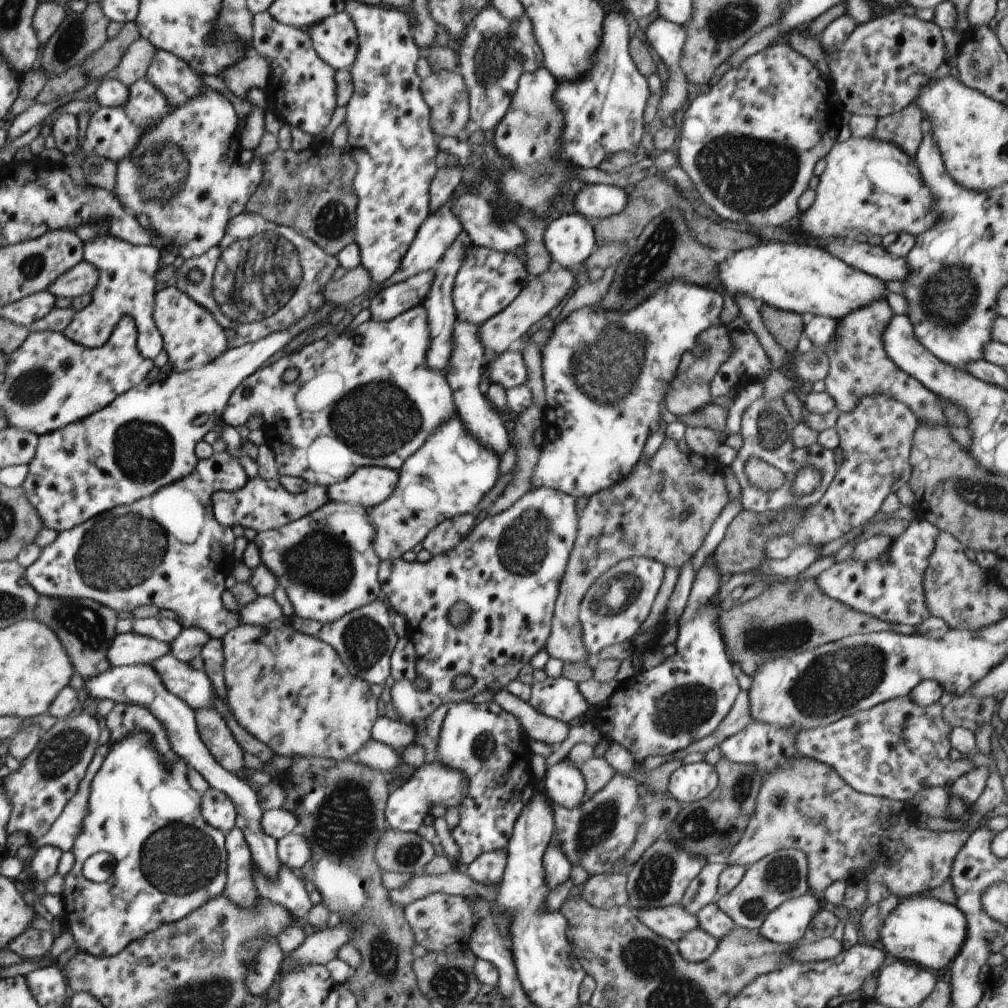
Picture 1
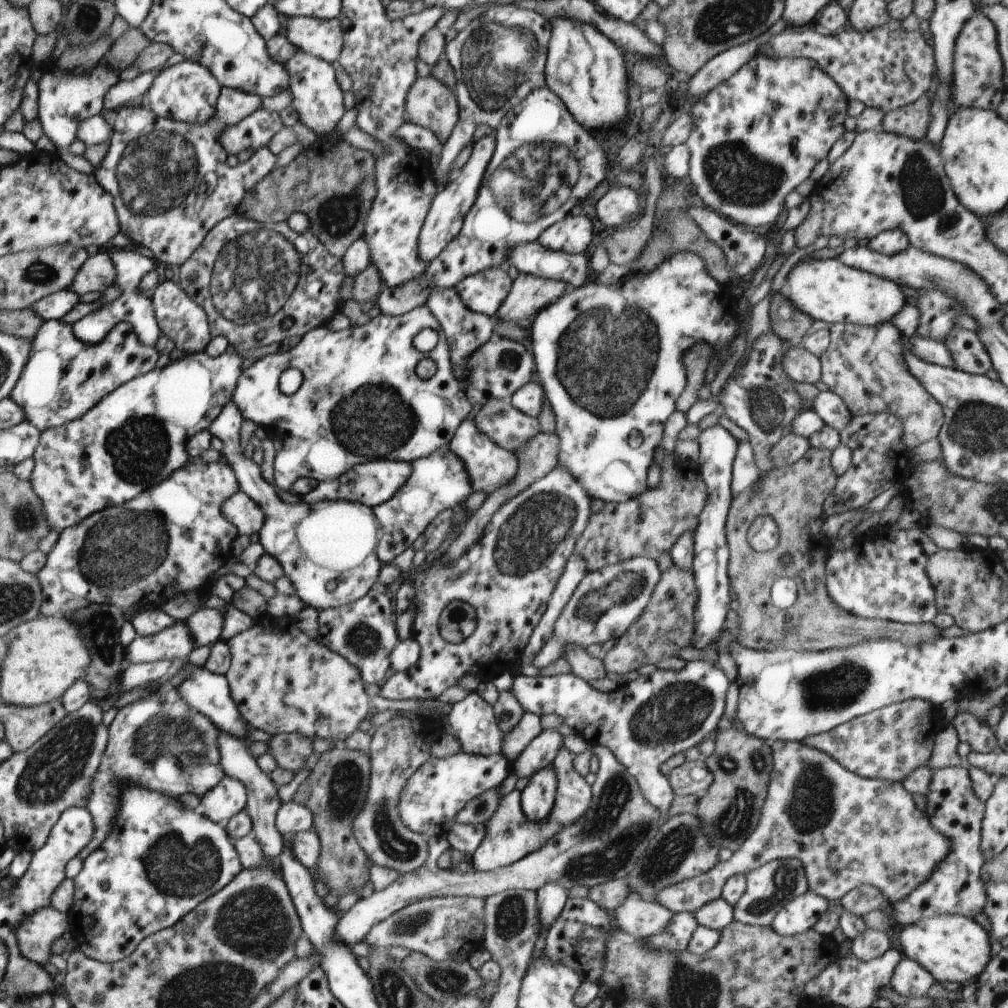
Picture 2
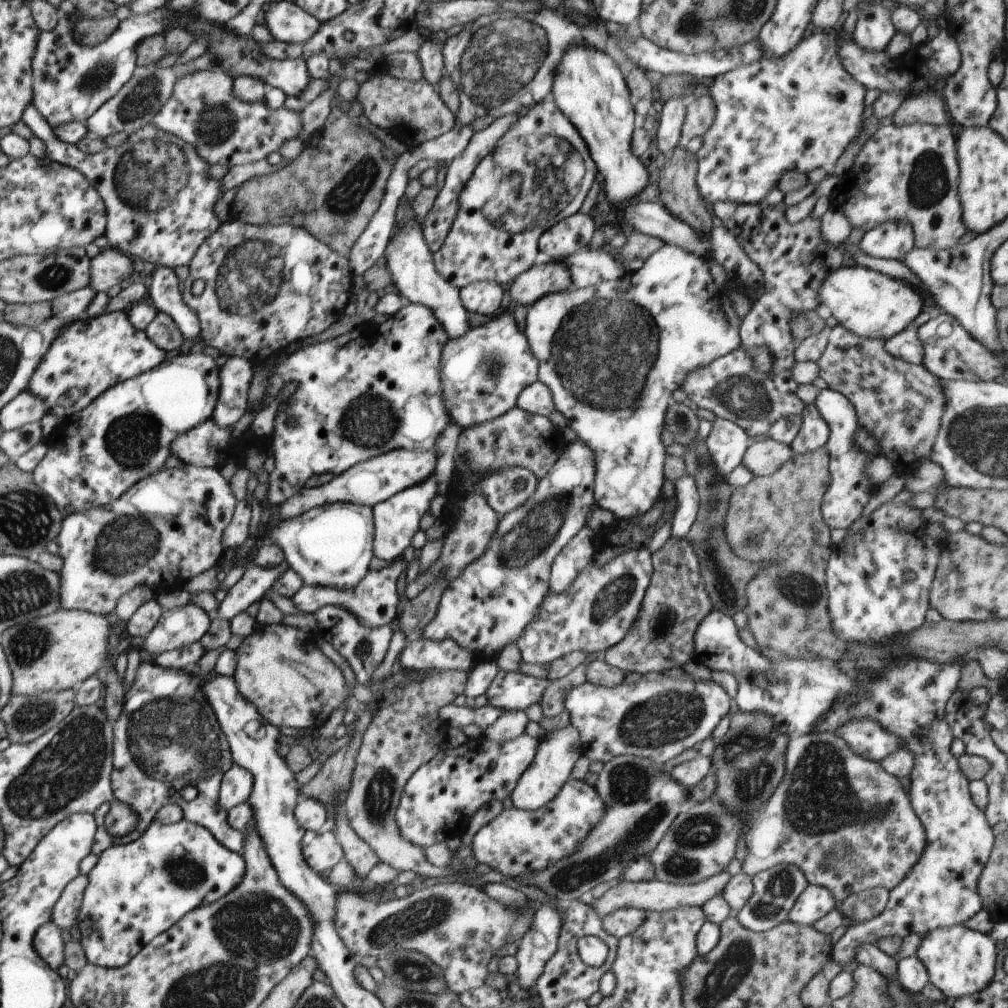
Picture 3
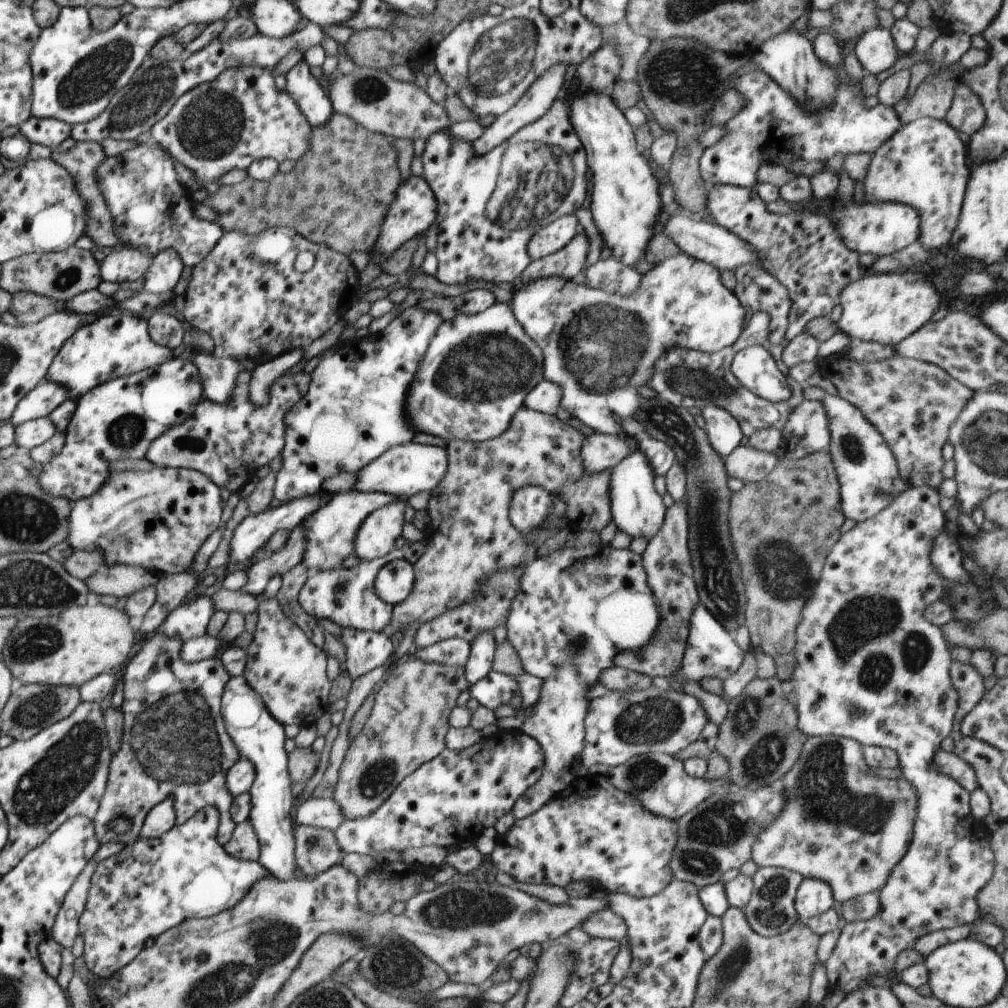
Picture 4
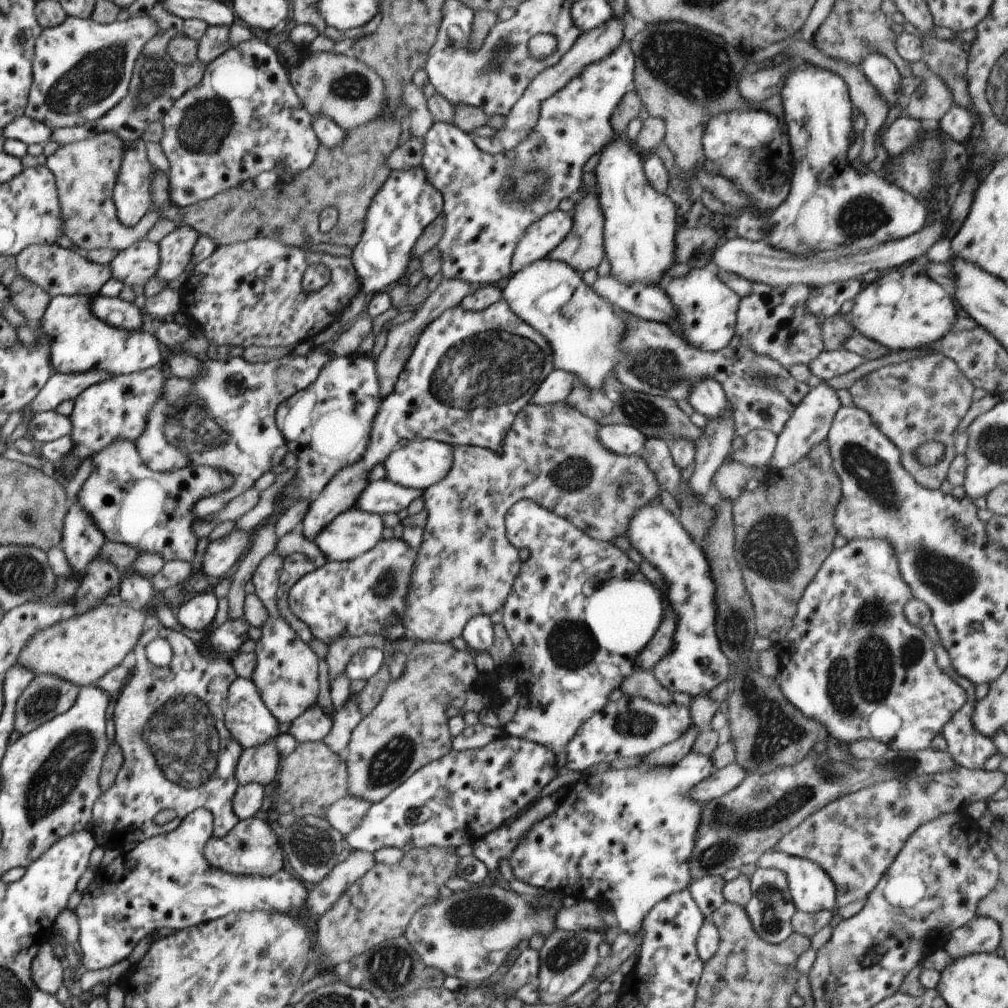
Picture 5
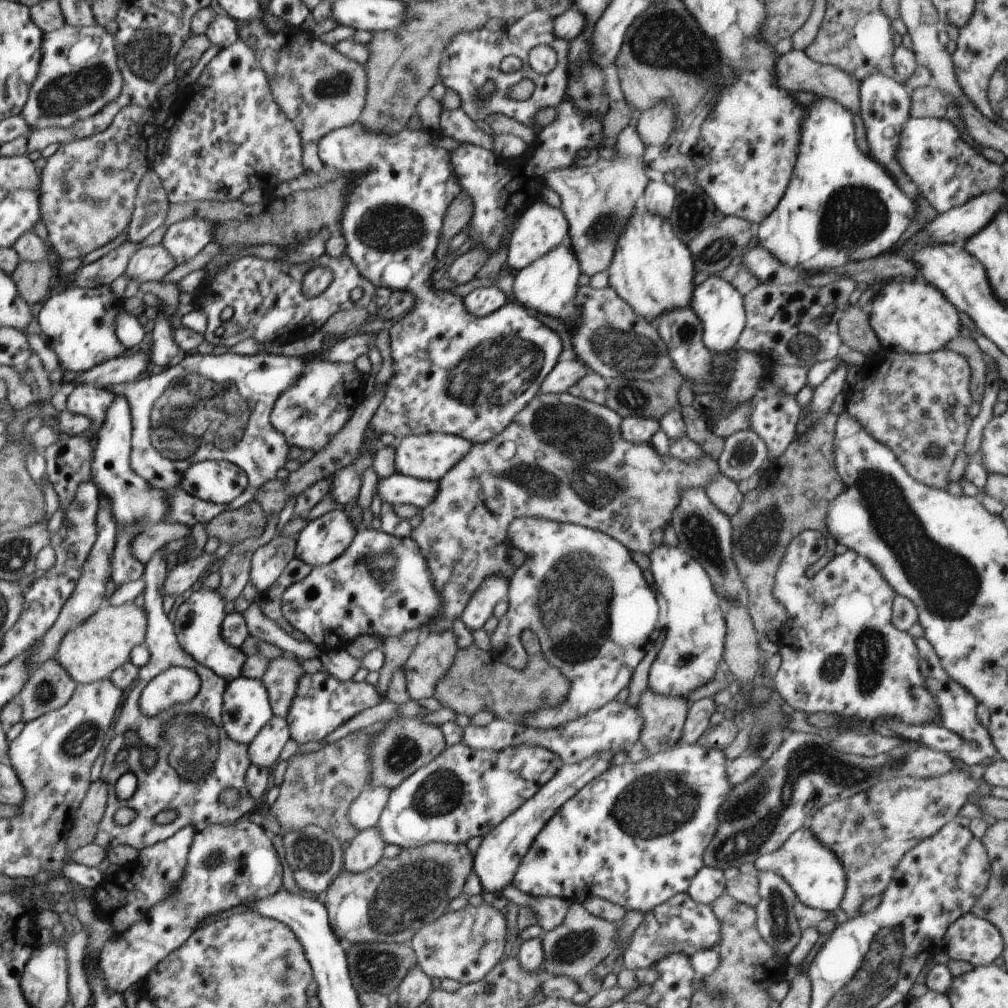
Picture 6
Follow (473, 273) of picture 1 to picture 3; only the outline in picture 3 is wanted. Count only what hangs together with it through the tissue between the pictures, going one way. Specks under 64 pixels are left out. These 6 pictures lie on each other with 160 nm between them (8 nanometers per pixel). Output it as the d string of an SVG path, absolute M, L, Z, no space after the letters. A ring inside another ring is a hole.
M472 282L460 289L460 298L468 312L494 314L502 304L502 287L496 282Z

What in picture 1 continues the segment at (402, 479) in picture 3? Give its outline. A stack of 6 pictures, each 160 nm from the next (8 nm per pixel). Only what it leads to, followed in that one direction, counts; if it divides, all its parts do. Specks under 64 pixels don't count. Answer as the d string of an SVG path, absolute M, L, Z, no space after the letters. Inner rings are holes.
M376 466L361 467L347 480L327 486L330 501L370 509L385 502L398 483L398 471Z

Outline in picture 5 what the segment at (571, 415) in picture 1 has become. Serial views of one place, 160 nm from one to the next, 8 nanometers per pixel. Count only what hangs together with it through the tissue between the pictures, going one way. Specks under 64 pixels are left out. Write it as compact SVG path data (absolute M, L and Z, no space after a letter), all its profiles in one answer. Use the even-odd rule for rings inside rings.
M540 259L534 261L532 264L525 266L524 269L519 270L517 273L513 273L508 280L501 285L503 291L503 299L510 306L510 310L514 311L524 322L534 326L540 334L543 334L544 338L550 343L551 349L553 350L553 368L562 369L575 374L576 380L580 381L583 385L588 388L602 388L604 384L604 378L606 376L614 376L613 368L617 365L617 362L625 355L625 351L621 350L619 344L623 337L623 330L625 329L625 319L621 317L620 310L616 310L612 306L610 301L602 298L593 288L589 287L584 283L582 274L579 273L574 267L571 267L567 262L555 261L554 259ZM714 267L692 269L688 276L670 278L664 290L679 310L679 332L688 343L707 353L727 348L735 335L741 296L718 278ZM646 505L630 521L629 537L632 547L662 574L667 587L667 600L676 618L673 645L650 670L654 678L670 693L687 692L692 697L708 695L723 680L732 680L730 661L720 649L716 635L716 592L711 566L704 550L684 530L662 505Z

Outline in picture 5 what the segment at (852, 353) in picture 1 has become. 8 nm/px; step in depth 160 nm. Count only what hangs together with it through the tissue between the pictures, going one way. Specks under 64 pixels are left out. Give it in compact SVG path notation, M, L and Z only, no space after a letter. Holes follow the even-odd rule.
M942 353L924 358L910 359L891 364L858 379L850 389L854 404L865 410L872 422L901 450L901 463L924 488L939 489L948 474L954 450L954 435L972 402L975 386L958 368L958 365ZM926 441L938 441L945 445L945 456L935 466L920 464L912 452Z

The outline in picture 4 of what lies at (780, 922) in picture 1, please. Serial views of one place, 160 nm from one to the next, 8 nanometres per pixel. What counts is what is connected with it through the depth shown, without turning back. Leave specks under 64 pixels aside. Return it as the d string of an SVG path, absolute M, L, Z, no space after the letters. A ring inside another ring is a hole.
M803 877L795 896L795 909L801 920L820 916L834 906L831 886L823 880Z

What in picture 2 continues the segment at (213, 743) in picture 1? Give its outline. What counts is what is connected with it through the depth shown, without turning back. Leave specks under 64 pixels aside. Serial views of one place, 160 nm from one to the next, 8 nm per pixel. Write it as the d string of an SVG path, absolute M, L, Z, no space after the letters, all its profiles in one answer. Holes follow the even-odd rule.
M218 730L218 752L220 752L220 764L222 764L222 770L224 770L224 776L230 778L236 778L238 782L244 784L246 788L247 804L244 811L248 814L250 821L252 822L252 836L260 844L262 848L262 854L264 858L270 862L270 860L277 859L282 854L282 848L284 848L284 838L282 834L276 830L275 817L278 808L281 808L281 800L277 794L277 787L275 783L268 778L262 770L258 767L257 760L254 759L248 746L244 740L224 732L224 730Z

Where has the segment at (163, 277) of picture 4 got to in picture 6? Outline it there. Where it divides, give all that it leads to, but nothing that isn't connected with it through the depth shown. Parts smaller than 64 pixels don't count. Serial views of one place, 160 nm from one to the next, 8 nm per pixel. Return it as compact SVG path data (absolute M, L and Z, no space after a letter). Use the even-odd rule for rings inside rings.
M186 218L168 228L161 245L177 265L192 260L214 238L216 224L202 218Z

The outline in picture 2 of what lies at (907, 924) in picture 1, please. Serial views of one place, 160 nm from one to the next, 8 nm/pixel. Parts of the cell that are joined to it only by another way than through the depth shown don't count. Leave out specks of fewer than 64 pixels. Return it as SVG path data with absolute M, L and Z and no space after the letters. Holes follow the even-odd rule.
M942 914L922 918L898 929L904 956L918 962L937 982L966 985L972 978L982 974L991 962L991 944L987 932L974 919L966 916Z

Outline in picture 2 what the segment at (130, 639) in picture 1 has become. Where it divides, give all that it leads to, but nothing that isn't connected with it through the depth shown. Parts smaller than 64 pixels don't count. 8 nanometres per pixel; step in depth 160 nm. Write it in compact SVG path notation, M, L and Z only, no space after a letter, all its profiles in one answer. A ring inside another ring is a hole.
M174 622L158 634L136 636L126 646L126 660L130 663L152 663L160 660L184 660L195 650L194 640L184 622Z

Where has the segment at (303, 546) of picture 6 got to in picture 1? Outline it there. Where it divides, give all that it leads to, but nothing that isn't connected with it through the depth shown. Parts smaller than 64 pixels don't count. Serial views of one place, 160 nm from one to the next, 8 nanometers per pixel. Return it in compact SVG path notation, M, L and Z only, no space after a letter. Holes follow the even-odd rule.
M456 412L454 418L448 418L442 426L438 426L434 434L402 464L398 471L398 483L390 497L385 502L366 509L366 514L370 514L371 525L374 526L374 542L371 545L380 561L403 558L406 552L422 543L428 532L444 520L460 514L476 514L478 504L495 486L500 476L500 456L482 446L478 438L468 432Z

